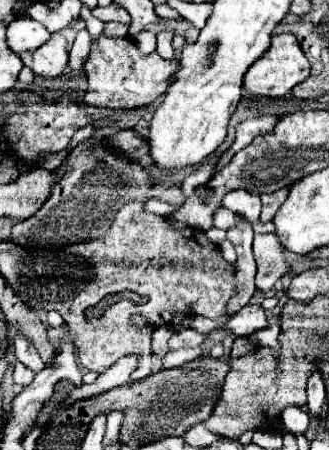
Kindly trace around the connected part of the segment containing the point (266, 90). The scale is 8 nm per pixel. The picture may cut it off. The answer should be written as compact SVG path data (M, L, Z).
M279 34L273 36L269 52L265 52L265 56L261 56L261 60L257 60L257 64L249 68L249 72L245 74L243 88L249 94L263 96L263 98L285 98L293 90L293 86L309 78L309 68L311 64L303 54L301 46L297 44L297 38L293 34Z

